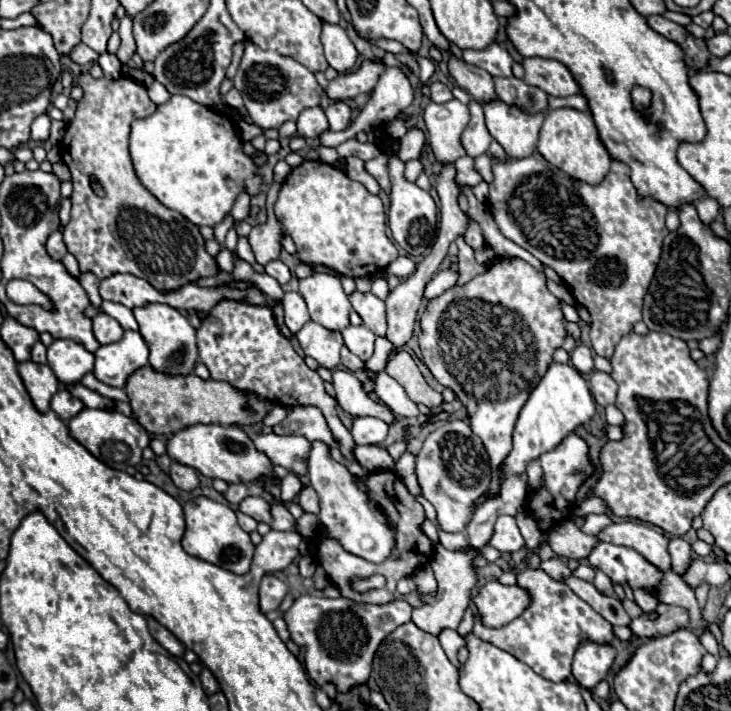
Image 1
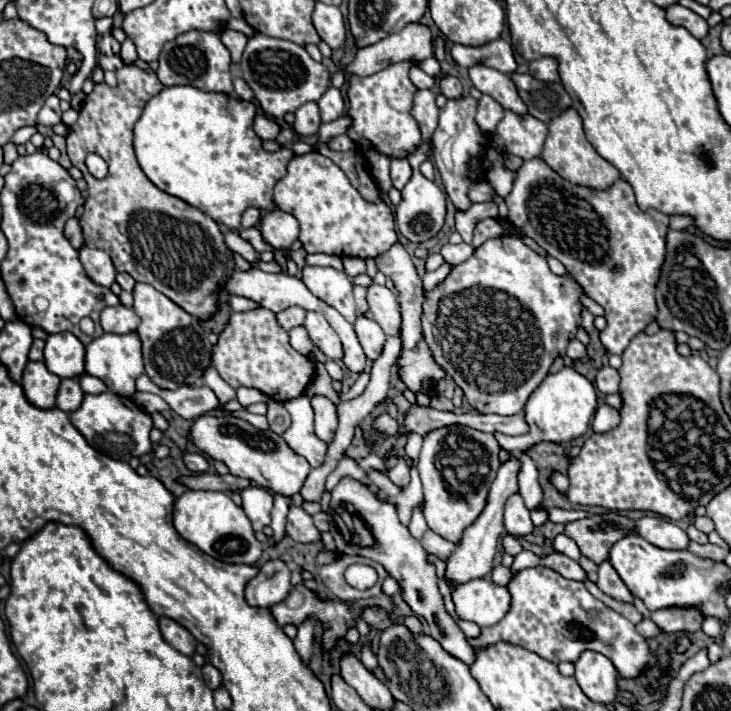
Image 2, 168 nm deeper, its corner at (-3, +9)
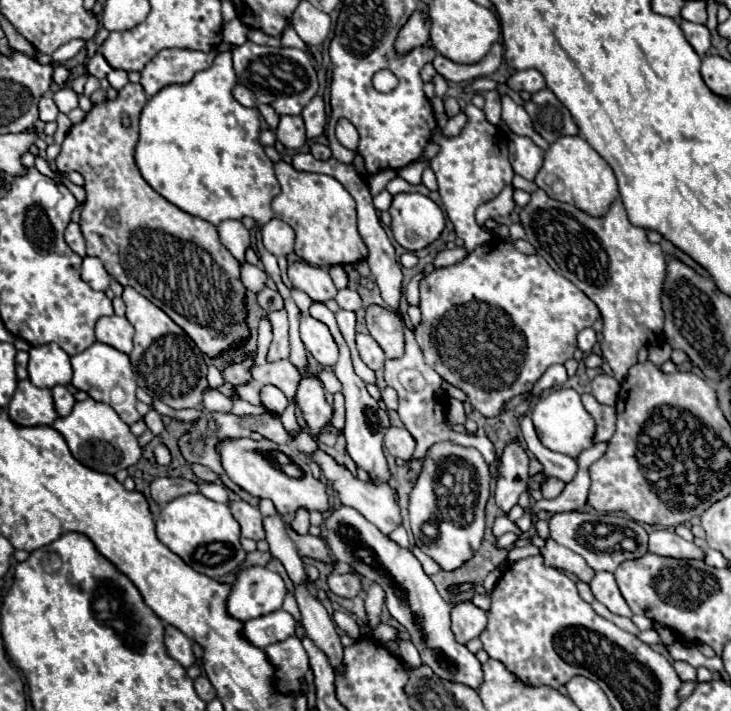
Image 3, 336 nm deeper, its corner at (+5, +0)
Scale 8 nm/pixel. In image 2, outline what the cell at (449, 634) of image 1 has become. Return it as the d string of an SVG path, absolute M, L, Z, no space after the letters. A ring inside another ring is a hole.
M539 565L517 571L509 583L509 589L513 599L511 611L499 623L483 627L479 637L469 639L473 647L479 649L497 641L507 641L529 649L551 663L575 663L585 649L591 649L607 655L621 677L635 677L645 667L655 663L645 637L635 631L635 625L595 599L581 581L565 579L559 573Z

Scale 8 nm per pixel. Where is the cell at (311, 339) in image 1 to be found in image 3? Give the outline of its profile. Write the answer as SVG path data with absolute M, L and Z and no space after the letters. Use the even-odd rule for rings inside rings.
M303 316L301 318L301 340L321 366L333 366L337 362L339 348L327 324L323 324L321 320L315 320L313 316Z

